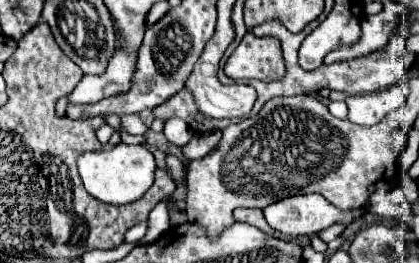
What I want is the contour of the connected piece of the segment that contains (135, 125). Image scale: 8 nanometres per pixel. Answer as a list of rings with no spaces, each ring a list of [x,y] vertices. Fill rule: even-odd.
[[[123,115],[121,117],[121,125],[127,129],[127,133],[131,135],[145,135],[149,131],[149,127],[141,121],[139,115]]]

